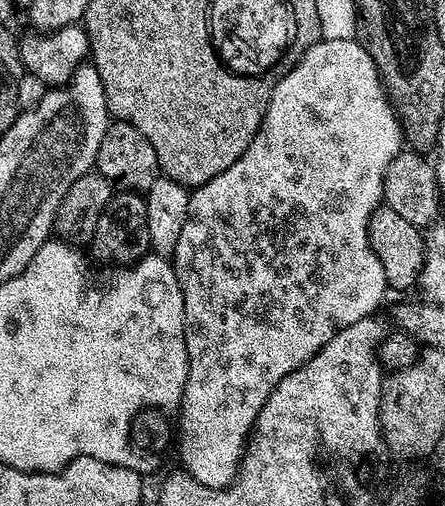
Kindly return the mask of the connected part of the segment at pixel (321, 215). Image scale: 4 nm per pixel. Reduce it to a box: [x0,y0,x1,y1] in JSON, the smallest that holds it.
[172,38,404,490]

